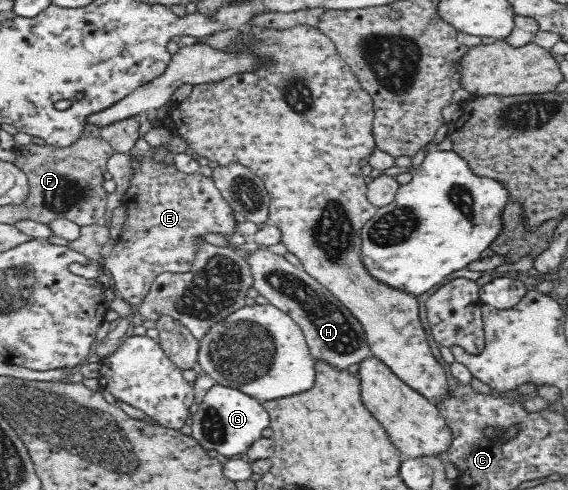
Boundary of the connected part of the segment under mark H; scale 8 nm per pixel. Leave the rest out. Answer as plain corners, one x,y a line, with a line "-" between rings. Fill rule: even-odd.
265,246
240,252
249,264
253,289
297,323
315,361
322,359
337,369
347,369
353,363
375,357
370,352
363,326
351,314
351,310
303,267
291,264
285,256
275,254

